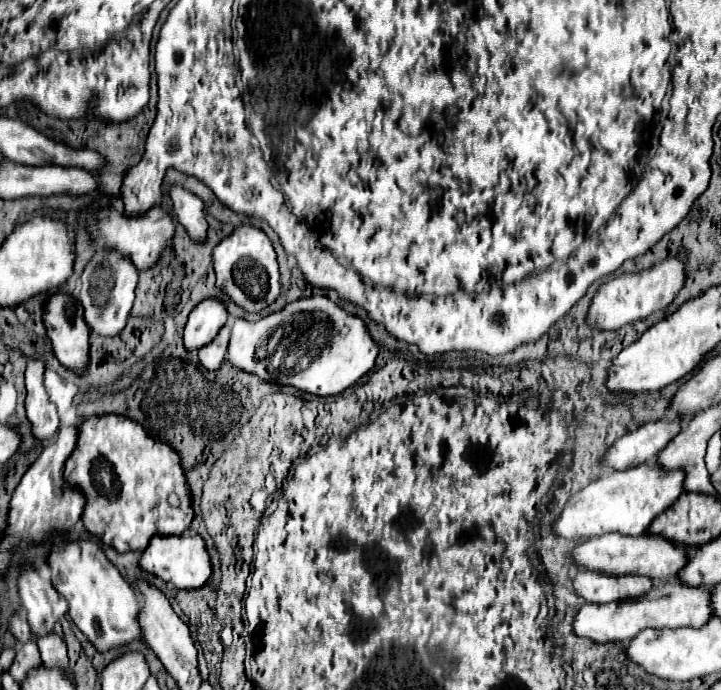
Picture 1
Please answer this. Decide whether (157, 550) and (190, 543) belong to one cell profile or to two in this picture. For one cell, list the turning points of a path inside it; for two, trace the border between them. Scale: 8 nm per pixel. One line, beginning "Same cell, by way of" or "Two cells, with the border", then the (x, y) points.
Same cell, by way of (173, 546)

